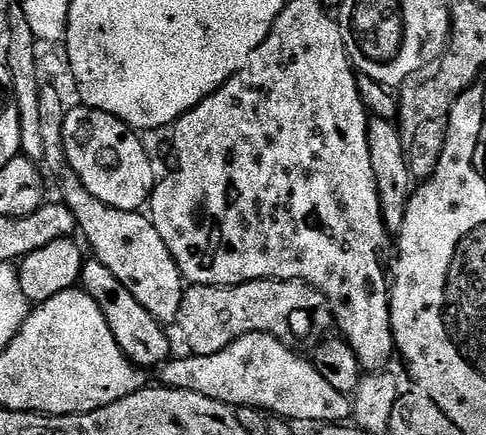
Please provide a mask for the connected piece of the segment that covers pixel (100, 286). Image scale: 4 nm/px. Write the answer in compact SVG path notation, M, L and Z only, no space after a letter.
M86 261L82 264L81 290L86 291L96 301L98 314L106 319L108 329L112 329L112 337L116 345L126 354L126 358L139 369L157 368L171 358L170 343L162 332L163 324L154 318L120 281L102 263Z

